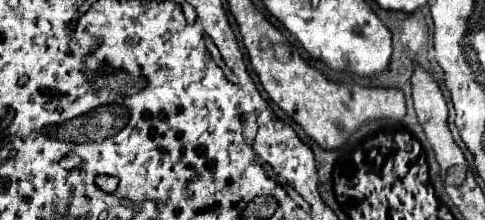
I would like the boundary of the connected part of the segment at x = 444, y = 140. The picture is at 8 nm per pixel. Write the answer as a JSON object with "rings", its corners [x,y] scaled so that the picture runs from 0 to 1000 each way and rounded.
{"rings":[[[858,300],[845,373],[849,373],[849,455],[854,455],[854,491],[858,491],[862,545],[866,545],[870,582],[874,582],[874,609],[878,609],[882,645],[891,655],[891,673],[899,691],[899,727],[903,727],[911,782],[920,791],[920,773],[932,745],[944,745],[944,736],[961,745],[961,718],[957,718],[953,682],[944,673],[944,655],[936,645],[932,600],[924,582],[924,555],[920,555],[920,536],[924,536],[924,482],[920,482],[920,455],[915,455],[907,400],[903,400],[903,373],[895,364],[895,345],[887,327],[878,327],[870,300]]]}

